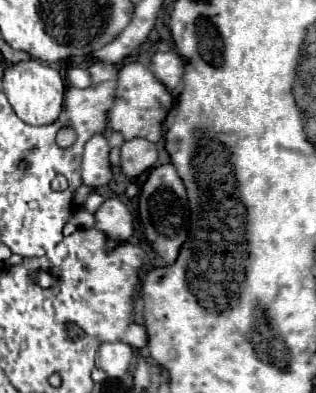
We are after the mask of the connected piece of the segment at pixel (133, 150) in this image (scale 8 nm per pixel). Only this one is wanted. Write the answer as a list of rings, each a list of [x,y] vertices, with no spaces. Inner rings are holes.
[[[135,138],[121,146],[121,170],[127,176],[139,176],[157,162],[157,148],[149,140]]]

